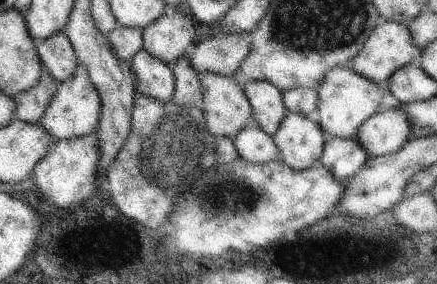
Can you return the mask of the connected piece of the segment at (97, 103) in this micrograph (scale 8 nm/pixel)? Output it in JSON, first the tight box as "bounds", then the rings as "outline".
{"bounds":[39,64,101,144],"outline":[[[78,64],[74,75],[61,82],[39,121],[41,126],[54,138],[55,144],[63,139],[82,137],[95,131],[100,119],[101,107],[101,97],[91,82],[88,70],[82,64]]]}

